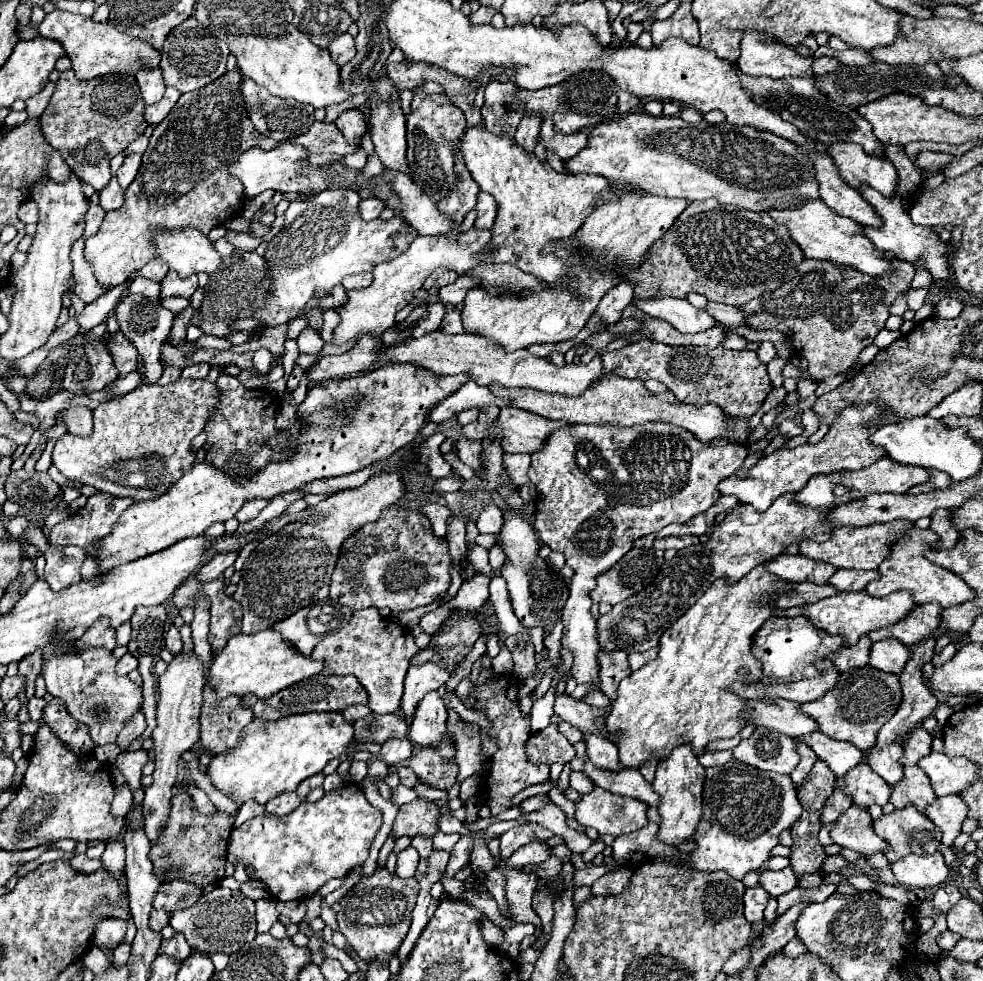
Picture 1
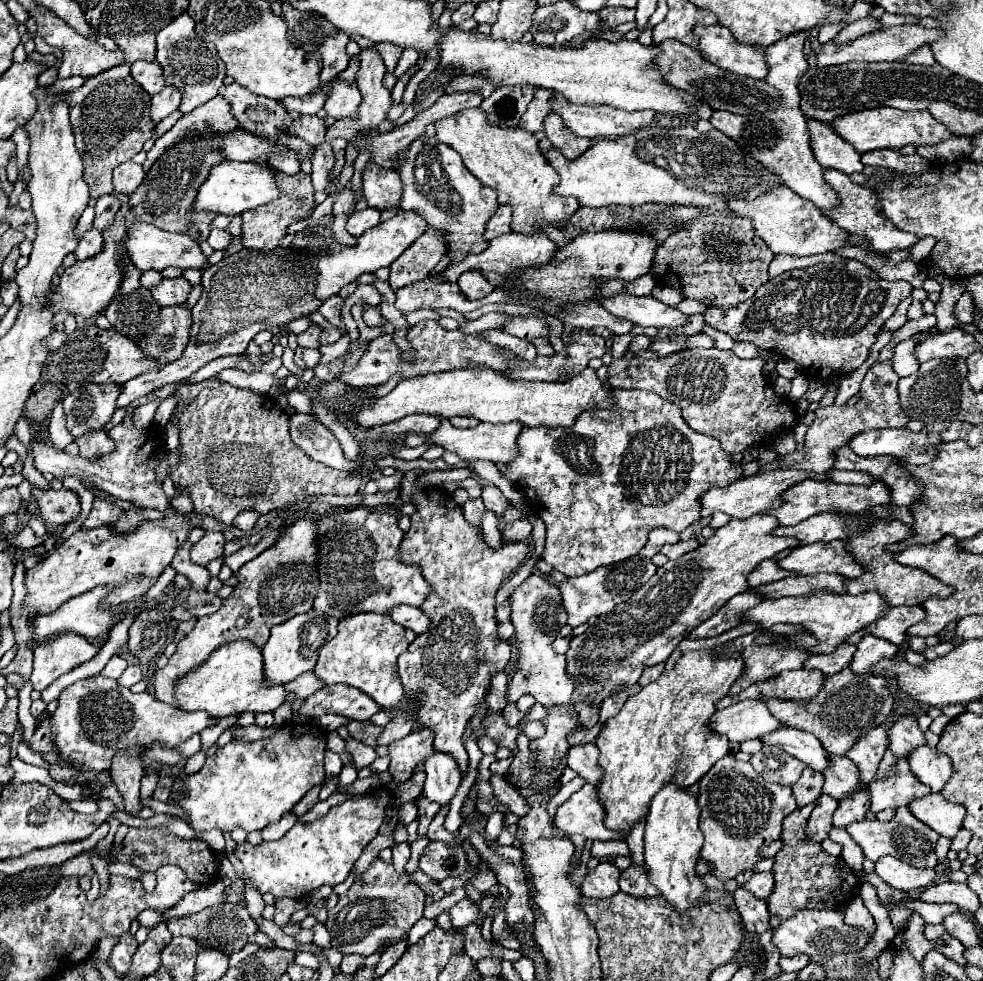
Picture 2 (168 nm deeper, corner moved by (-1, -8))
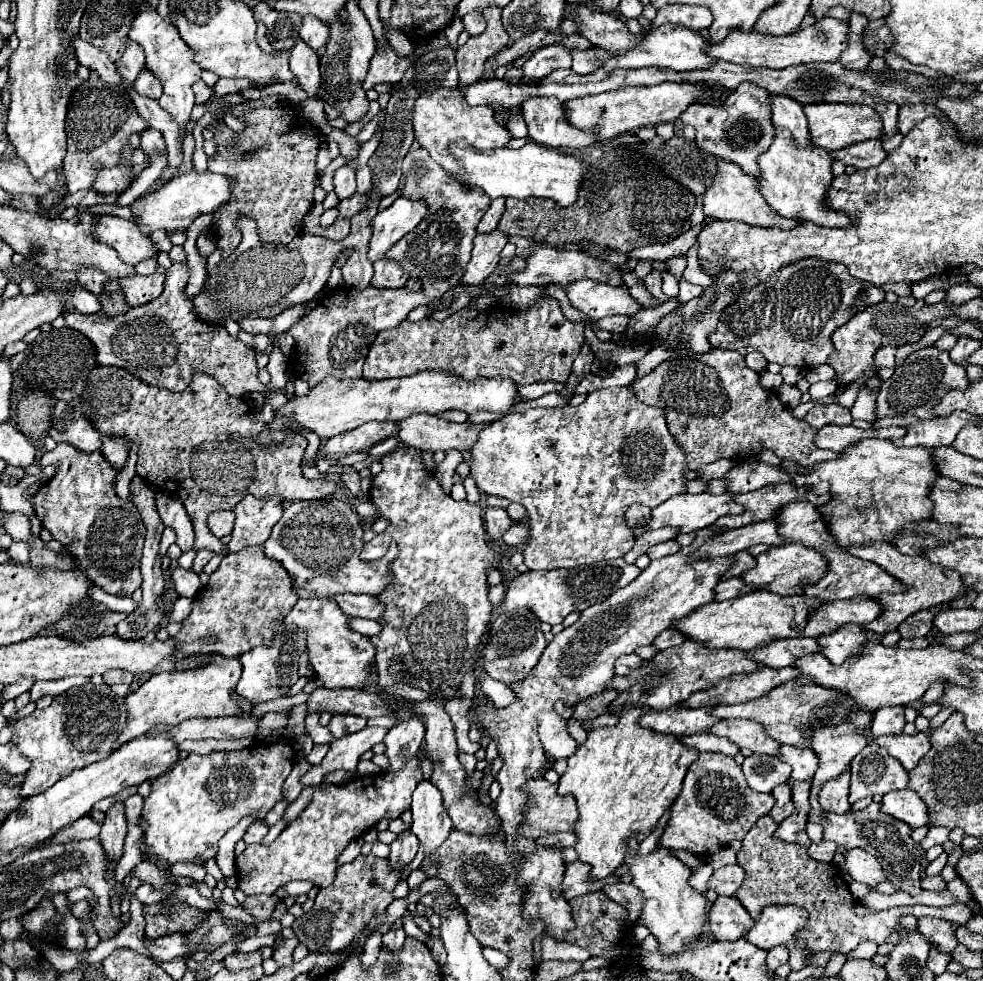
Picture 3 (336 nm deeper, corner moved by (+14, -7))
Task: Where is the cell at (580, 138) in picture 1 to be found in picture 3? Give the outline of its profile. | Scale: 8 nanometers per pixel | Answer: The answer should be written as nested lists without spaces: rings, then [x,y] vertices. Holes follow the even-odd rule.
[[[533,97],[521,103],[529,137],[553,149],[581,149],[595,145],[599,139],[591,131],[581,131],[565,119],[565,103],[555,97]]]

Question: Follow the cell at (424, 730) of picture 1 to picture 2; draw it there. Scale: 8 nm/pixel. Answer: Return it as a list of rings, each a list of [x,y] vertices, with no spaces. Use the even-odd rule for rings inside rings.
[[[432,752],[432,756],[424,760],[424,772],[424,796],[430,802],[438,802],[440,806],[450,804],[462,780],[460,770],[456,768],[456,760],[452,760],[448,752]]]

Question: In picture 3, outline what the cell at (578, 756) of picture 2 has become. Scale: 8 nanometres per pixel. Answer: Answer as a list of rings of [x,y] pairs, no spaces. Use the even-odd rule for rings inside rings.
[[[541,711],[539,713],[539,739],[543,743],[543,749],[557,761],[567,759],[575,753],[577,743],[567,731],[567,721],[563,721],[553,711]]]

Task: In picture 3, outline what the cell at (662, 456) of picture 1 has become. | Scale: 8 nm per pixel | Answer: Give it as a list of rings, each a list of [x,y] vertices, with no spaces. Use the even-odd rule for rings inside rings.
[[[613,387],[613,389],[601,389],[601,391],[593,391],[587,395],[587,399],[579,405],[579,407],[555,407],[555,409],[527,409],[521,413],[509,413],[503,415],[501,419],[485,425],[481,429],[481,435],[477,439],[477,443],[471,447],[471,477],[477,481],[477,487],[487,493],[487,495],[499,495],[505,499],[513,499],[515,503],[525,505],[527,509],[527,527],[529,527],[529,539],[527,545],[523,549],[523,557],[525,557],[525,565],[527,569],[571,569],[571,567],[579,567],[579,565],[591,565],[597,561],[607,561],[607,559],[617,559],[623,557],[635,543],[635,537],[629,533],[631,527],[625,521],[625,511],[633,505],[633,503],[643,503],[647,507],[657,507],[659,503],[667,501],[673,495],[685,493],[685,453],[677,447],[677,443],[673,443],[673,437],[667,429],[663,411],[657,407],[649,407],[645,403],[639,403],[637,397],[633,395],[633,391],[629,387]]]

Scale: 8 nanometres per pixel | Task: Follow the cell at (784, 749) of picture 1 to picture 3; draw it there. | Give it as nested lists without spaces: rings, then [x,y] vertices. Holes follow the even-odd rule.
[[[751,755],[743,763],[747,785],[759,793],[771,793],[791,777],[791,767],[775,755]]]

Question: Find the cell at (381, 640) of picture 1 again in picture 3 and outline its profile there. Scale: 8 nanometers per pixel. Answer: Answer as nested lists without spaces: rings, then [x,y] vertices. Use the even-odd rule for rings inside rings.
[[[299,599],[291,613],[285,617],[287,625],[295,625],[303,629],[307,635],[309,661],[317,673],[325,681],[327,687],[355,687],[363,689],[365,681],[371,675],[371,665],[375,661],[375,647],[369,643],[365,635],[351,631],[349,617],[337,607],[331,599]]]

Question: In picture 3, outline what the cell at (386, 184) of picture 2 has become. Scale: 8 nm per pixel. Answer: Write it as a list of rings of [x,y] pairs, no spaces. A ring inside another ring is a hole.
[[[347,165],[339,167],[335,171],[335,175],[333,175],[333,185],[335,185],[335,195],[339,199],[351,197],[355,193],[355,187],[357,187],[355,185],[355,171],[351,167],[347,167]]]

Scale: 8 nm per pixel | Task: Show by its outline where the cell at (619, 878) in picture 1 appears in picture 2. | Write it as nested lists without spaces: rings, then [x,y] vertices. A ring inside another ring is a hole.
[[[600,862],[596,870],[588,872],[580,890],[588,898],[610,898],[616,892],[620,892],[618,876],[620,876],[620,870],[614,864]]]

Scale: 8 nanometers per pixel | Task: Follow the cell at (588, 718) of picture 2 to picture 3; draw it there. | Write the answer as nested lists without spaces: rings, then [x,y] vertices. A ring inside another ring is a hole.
[[[570,718],[567,720],[567,729],[579,746],[585,742],[587,732],[583,729],[581,720]]]

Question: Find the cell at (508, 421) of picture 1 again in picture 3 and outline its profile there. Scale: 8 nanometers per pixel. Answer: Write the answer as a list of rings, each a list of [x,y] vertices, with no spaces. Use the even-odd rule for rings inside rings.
[[[411,415],[399,421],[397,437],[403,445],[421,451],[449,451],[449,449],[471,449],[477,441],[483,425],[449,423],[439,415]]]

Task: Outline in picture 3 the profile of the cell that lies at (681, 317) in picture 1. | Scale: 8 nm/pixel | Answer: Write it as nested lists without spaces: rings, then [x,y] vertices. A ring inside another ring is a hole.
[[[579,279],[565,289],[569,303],[587,315],[591,321],[599,321],[609,315],[633,317],[641,305],[629,295],[627,287],[611,287],[593,279]]]

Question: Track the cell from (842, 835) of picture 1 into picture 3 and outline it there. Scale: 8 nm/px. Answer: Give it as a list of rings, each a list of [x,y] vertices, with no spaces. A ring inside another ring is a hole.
[[[845,771],[837,779],[829,779],[827,783],[823,783],[817,799],[825,811],[847,813],[851,809],[847,797],[849,797],[849,771]]]

